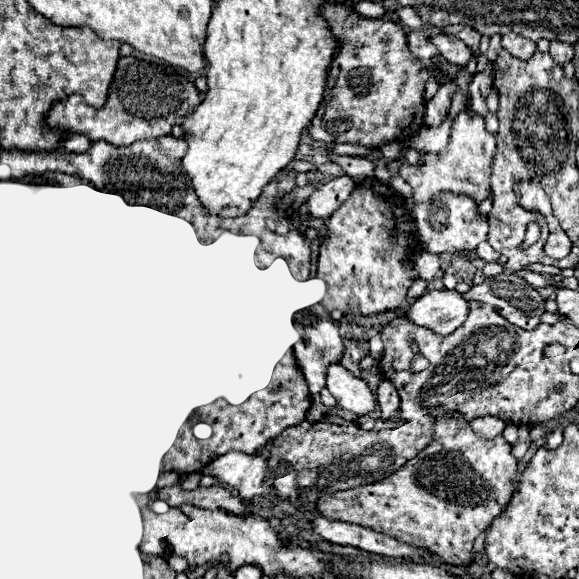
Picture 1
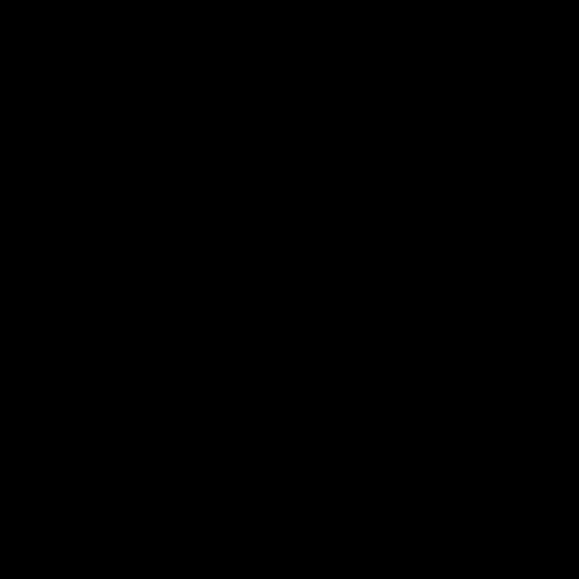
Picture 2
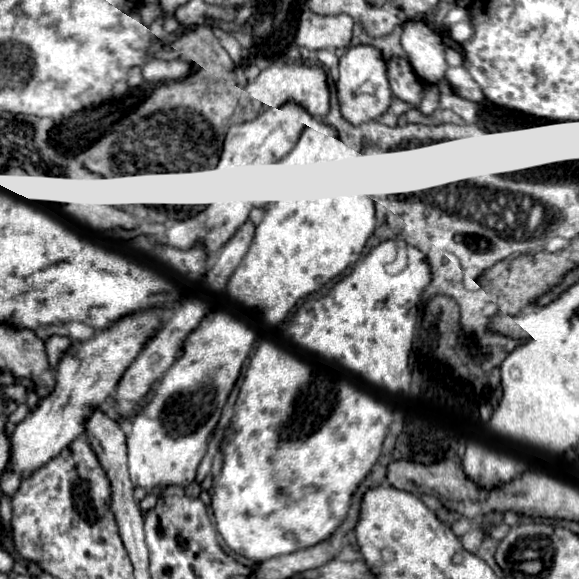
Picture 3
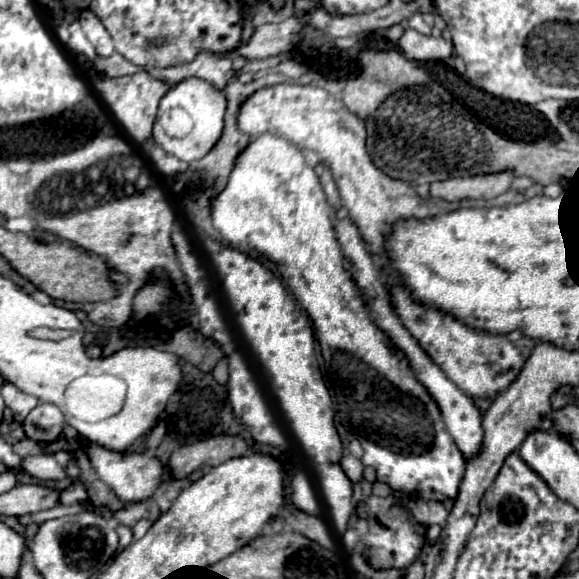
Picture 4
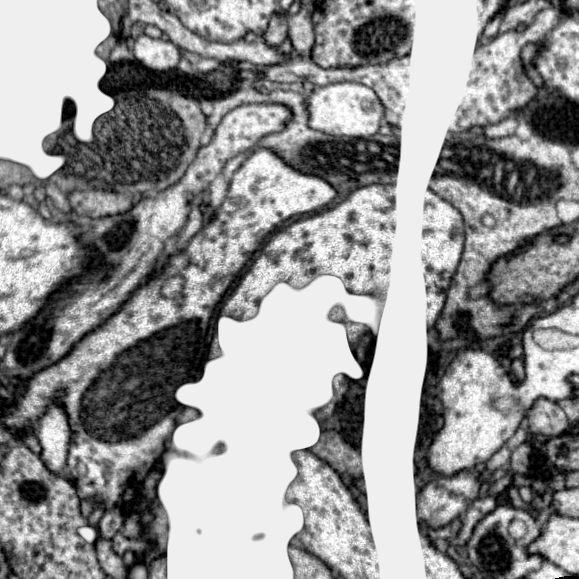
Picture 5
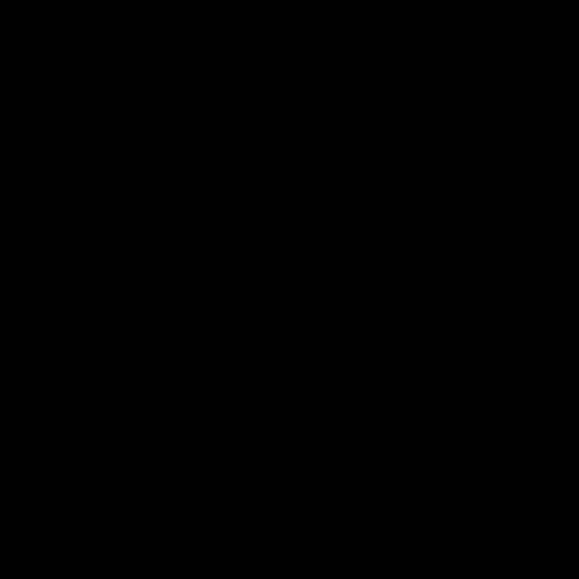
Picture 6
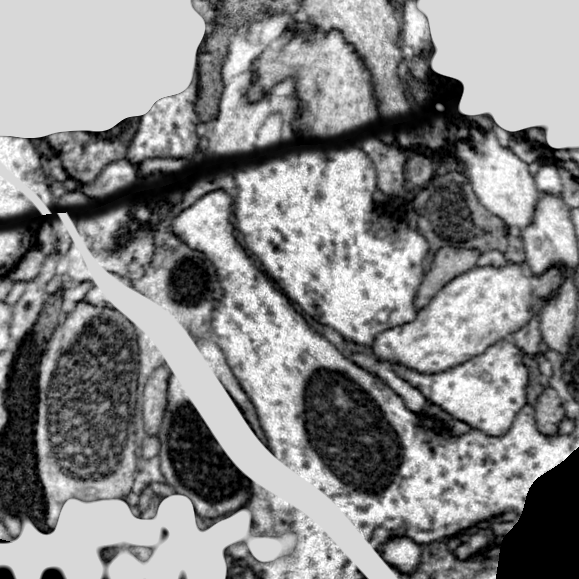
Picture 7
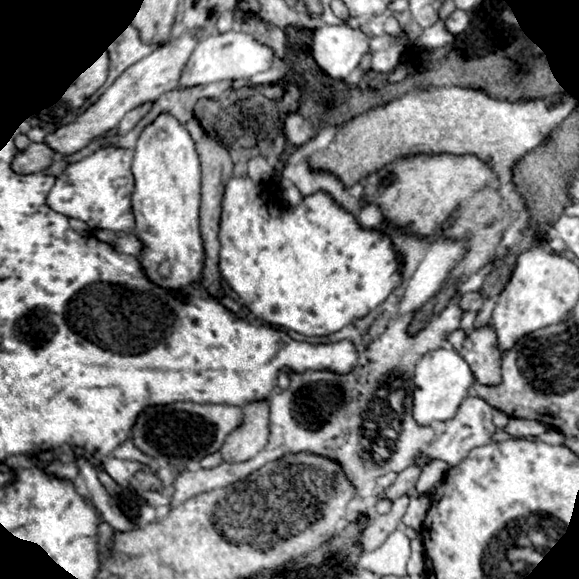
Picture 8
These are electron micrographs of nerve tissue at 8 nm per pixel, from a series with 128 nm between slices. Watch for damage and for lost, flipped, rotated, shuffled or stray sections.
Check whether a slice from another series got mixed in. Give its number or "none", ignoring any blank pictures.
1

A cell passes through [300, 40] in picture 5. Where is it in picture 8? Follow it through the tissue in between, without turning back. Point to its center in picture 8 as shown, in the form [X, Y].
[481, 353]

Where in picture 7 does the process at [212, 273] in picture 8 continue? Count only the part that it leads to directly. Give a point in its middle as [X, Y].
[450, 261]

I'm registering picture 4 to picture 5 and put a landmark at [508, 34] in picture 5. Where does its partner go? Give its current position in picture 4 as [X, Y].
[88, 60]

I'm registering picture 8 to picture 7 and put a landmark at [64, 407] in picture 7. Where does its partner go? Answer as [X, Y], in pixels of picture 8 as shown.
[298, 529]

